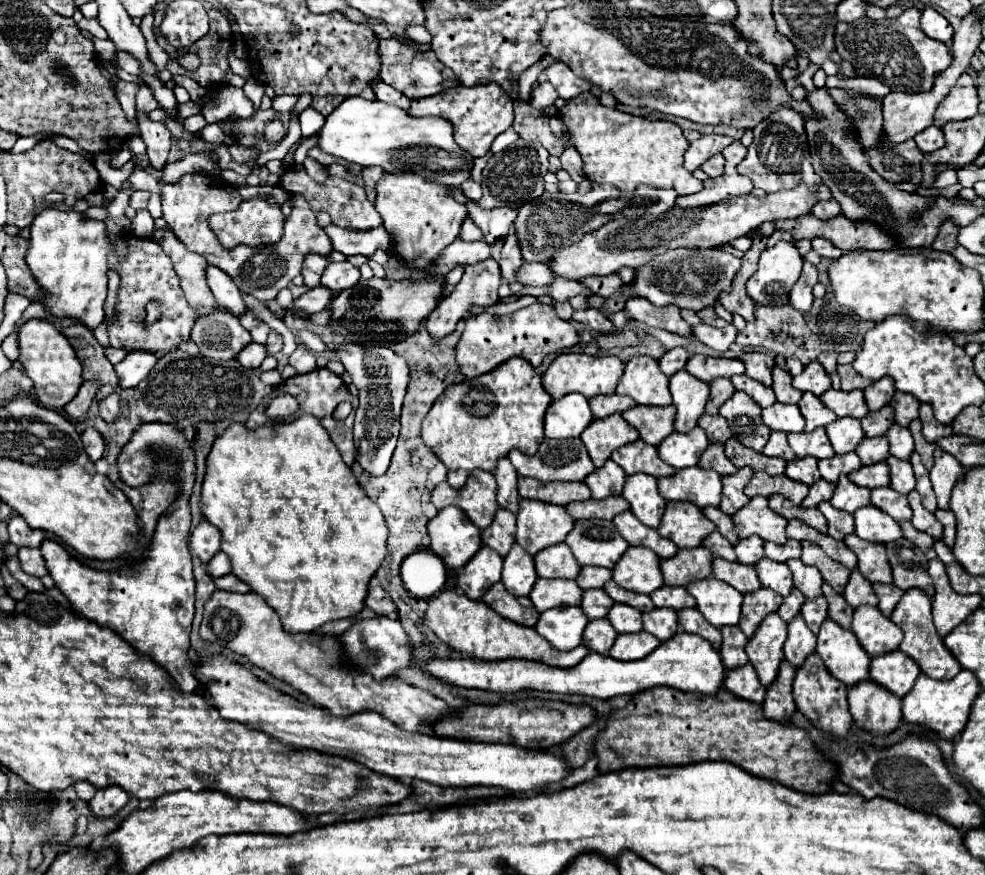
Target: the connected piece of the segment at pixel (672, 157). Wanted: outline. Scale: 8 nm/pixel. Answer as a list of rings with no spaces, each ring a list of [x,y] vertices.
[[[598,99],[568,101],[558,117],[568,125],[572,143],[584,159],[586,177],[594,183],[612,183],[620,191],[634,191],[640,183],[658,189],[674,189],[678,195],[702,191],[702,181],[682,167],[682,155],[690,147],[682,129],[670,121],[652,121],[600,105]]]

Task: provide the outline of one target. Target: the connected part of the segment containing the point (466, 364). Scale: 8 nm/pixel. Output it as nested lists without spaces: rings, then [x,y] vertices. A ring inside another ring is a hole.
[[[532,303],[530,307],[524,307],[514,315],[506,317],[492,317],[488,313],[482,313],[478,317],[466,317],[464,333],[456,345],[456,363],[464,377],[474,379],[476,375],[494,371],[494,367],[502,365],[506,359],[512,357],[524,357],[528,363],[538,367],[548,353],[574,347],[578,341],[580,337],[572,323],[560,319],[552,303]]]

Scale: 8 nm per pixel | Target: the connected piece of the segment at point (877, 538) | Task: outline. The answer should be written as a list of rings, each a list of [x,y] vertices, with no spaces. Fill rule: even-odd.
[[[874,505],[858,509],[854,513],[854,519],[856,519],[856,535],[864,541],[886,545],[886,543],[902,539],[900,525]]]

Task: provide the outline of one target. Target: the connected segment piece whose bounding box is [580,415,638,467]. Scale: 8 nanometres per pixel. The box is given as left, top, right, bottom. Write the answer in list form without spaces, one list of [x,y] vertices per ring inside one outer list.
[[[610,415],[606,419],[594,419],[580,435],[580,439],[586,445],[592,463],[602,467],[614,449],[634,443],[634,439],[638,439],[638,431],[630,427],[622,415]]]

